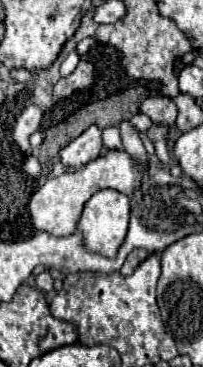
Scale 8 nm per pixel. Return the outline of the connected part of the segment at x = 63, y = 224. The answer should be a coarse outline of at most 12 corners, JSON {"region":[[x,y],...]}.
{"region":[[124,149],[50,177],[28,203],[32,225],[72,235],[90,195],[132,195],[144,169]]}

